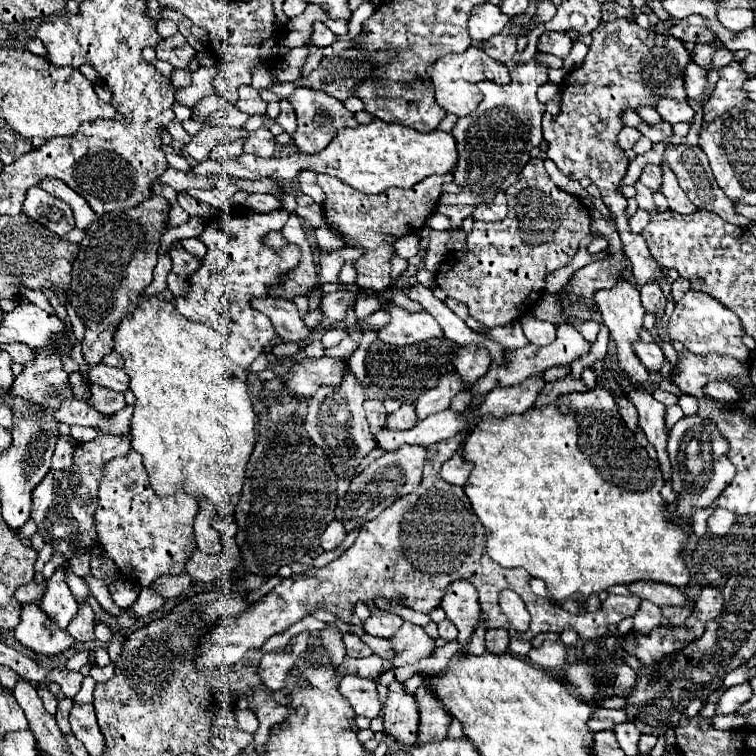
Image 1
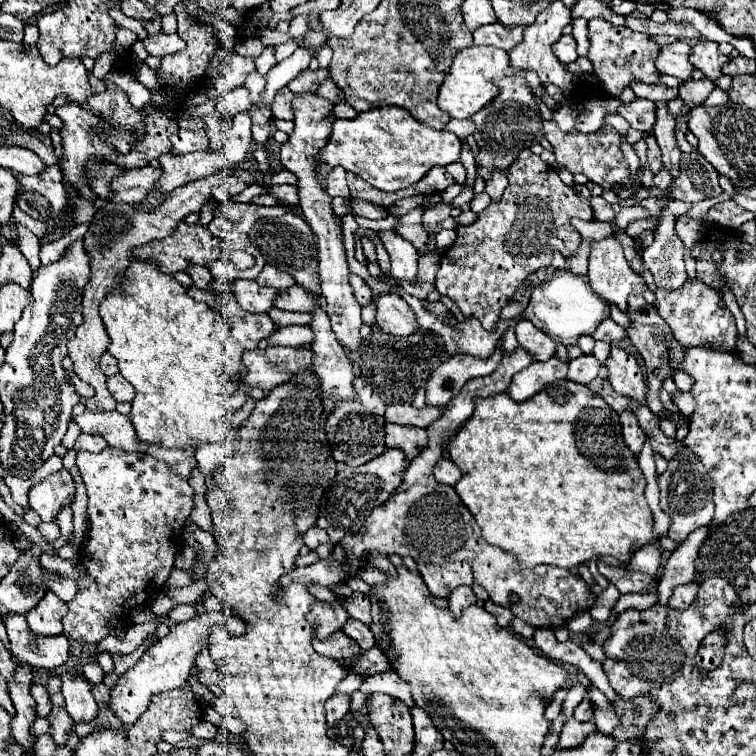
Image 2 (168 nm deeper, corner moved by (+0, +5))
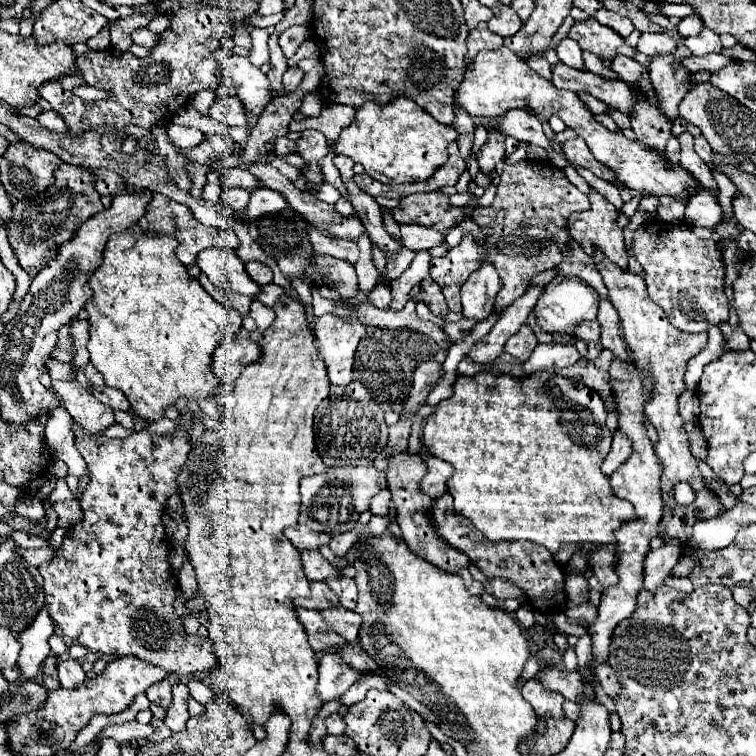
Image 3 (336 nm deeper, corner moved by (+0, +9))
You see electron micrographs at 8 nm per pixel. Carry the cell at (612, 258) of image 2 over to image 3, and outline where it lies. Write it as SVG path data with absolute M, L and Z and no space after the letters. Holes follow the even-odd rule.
M597 190L589 192L591 208L569 216L569 234L591 256L595 250L603 252L617 266L627 266L627 252L623 244L623 230L617 226L617 210Z

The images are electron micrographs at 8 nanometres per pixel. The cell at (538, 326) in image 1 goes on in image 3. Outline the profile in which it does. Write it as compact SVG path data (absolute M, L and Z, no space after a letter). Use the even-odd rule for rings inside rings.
M521 326L521 330L517 330L517 334L513 334L509 338L509 342L505 342L505 352L515 356L517 360L525 362L531 356L535 346L537 346L537 338L531 332L531 328L529 326Z

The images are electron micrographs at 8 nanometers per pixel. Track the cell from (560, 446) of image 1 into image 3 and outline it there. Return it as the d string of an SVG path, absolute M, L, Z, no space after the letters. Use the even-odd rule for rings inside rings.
M477 372L475 376L467 378L467 376L457 376L457 380L453 382L453 396L439 402L435 406L435 412L427 418L425 428L423 428L423 442L429 454L449 462L455 472L453 476L447 480L447 490L455 500L455 510L459 514L463 514L465 518L469 518L477 530L481 530L489 540L499 542L499 540L529 540L535 544L545 546L551 554L555 554L559 550L561 544L569 544L569 542L597 542L597 544L613 544L615 542L615 530L627 522L633 520L633 506L627 504L625 500L619 500L613 496L611 486L609 486L609 478L605 474L601 474L601 462L605 460L605 456L609 454L609 446L611 446L611 434L607 430L607 426L603 424L607 418L603 400L597 392L585 388L583 384L565 378L565 376L557 376L551 372L537 372L525 378L513 378L507 374L491 374L491 372Z

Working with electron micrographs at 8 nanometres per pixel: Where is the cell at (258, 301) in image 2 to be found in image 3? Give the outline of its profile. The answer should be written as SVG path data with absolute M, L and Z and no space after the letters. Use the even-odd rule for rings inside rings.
M205 248L195 256L195 264L209 278L209 282L221 290L233 290L255 298L261 290L243 270L243 262L237 258L235 250L229 248Z

